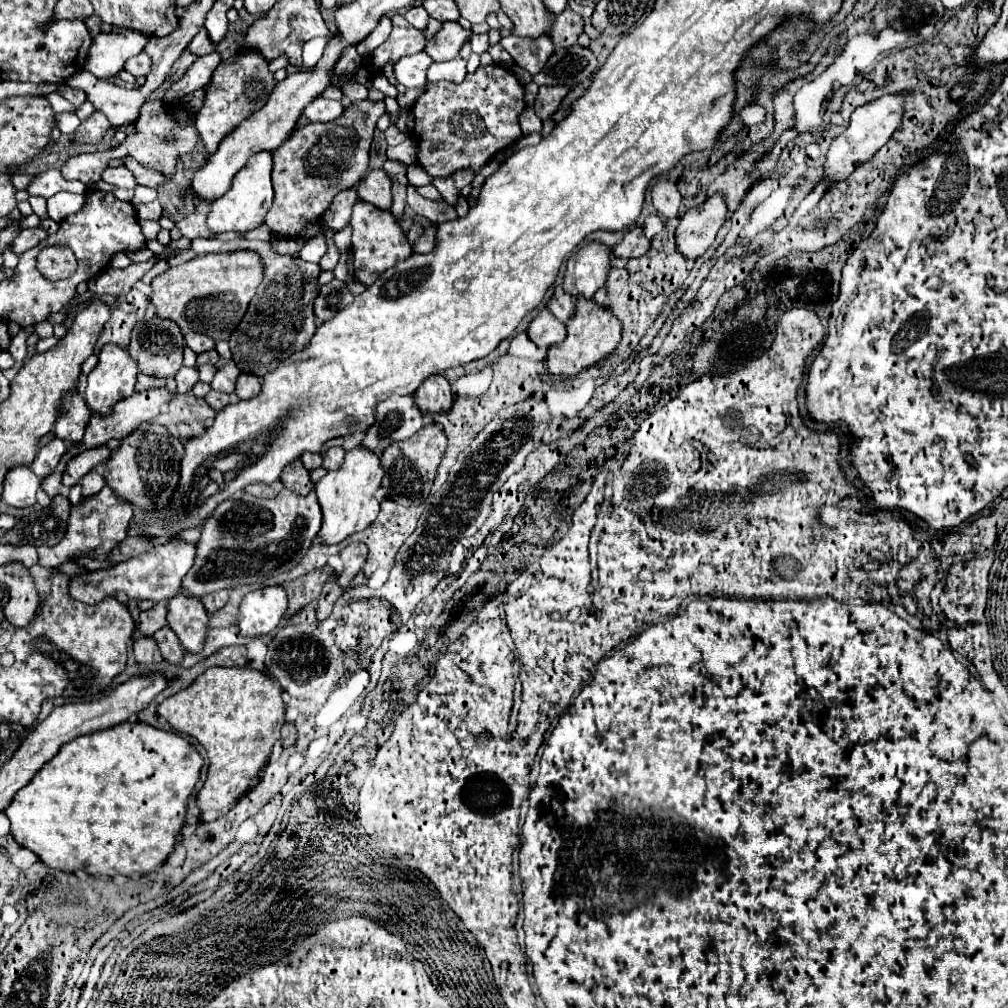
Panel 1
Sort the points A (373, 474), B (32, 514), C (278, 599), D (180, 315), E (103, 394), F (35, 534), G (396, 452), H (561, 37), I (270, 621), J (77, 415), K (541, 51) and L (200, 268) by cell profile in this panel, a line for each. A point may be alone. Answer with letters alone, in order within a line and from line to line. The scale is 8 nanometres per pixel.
A
B F
C I
D L
E
G
H
J
K

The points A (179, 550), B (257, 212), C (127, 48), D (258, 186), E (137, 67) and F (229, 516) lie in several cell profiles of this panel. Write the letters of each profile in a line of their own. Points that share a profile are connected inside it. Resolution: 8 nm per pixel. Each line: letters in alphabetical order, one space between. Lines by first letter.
A
B D
C
E
F

